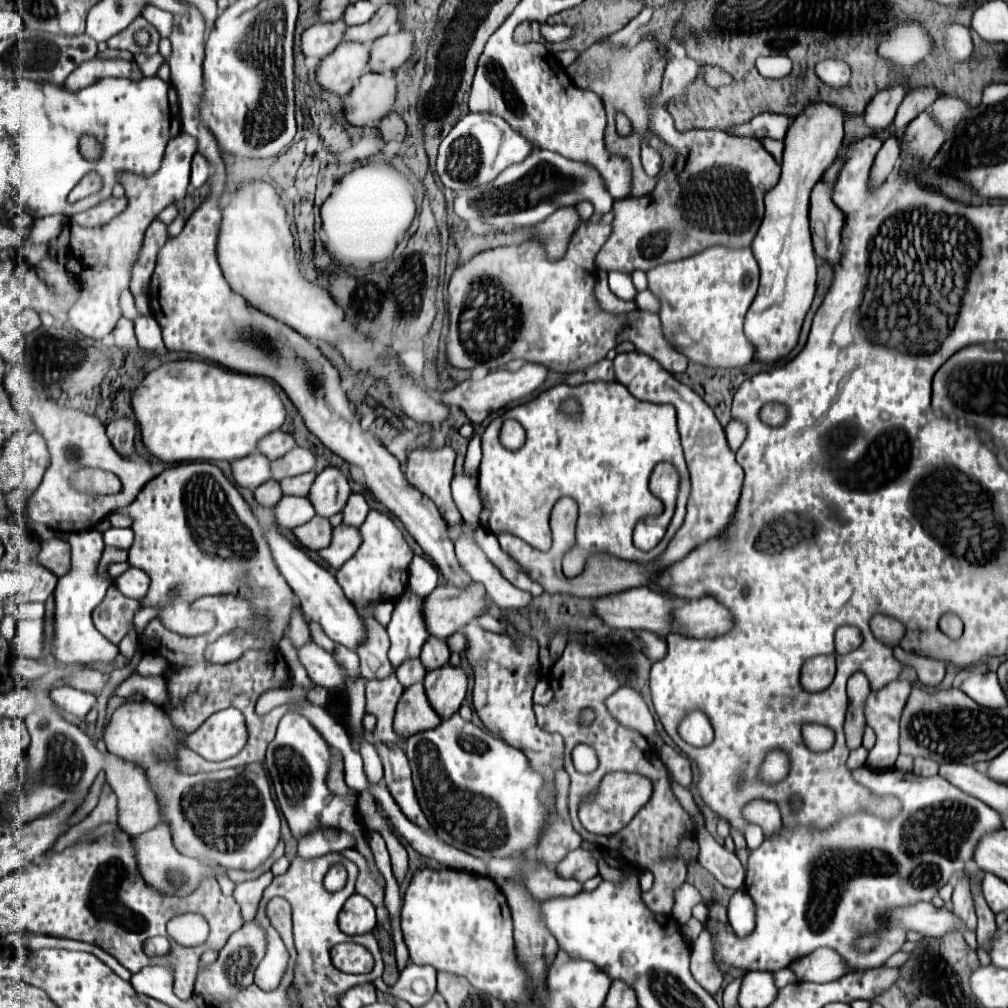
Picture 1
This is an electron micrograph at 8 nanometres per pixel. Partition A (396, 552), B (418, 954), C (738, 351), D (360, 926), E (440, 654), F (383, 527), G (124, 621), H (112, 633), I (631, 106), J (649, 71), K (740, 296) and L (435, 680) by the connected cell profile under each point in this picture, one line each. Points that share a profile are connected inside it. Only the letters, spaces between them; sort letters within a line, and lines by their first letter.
A F
B
C K
D
E
G H
I J
L

